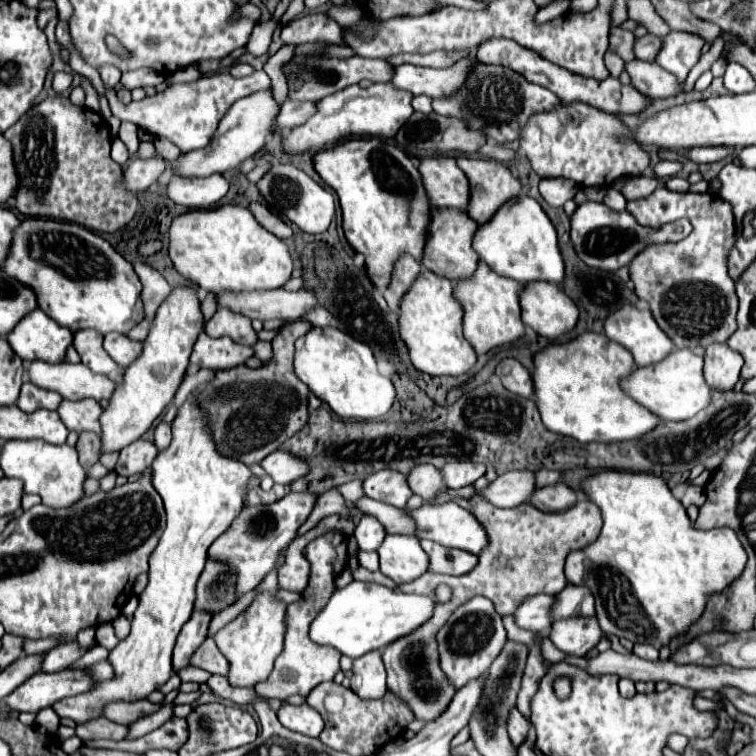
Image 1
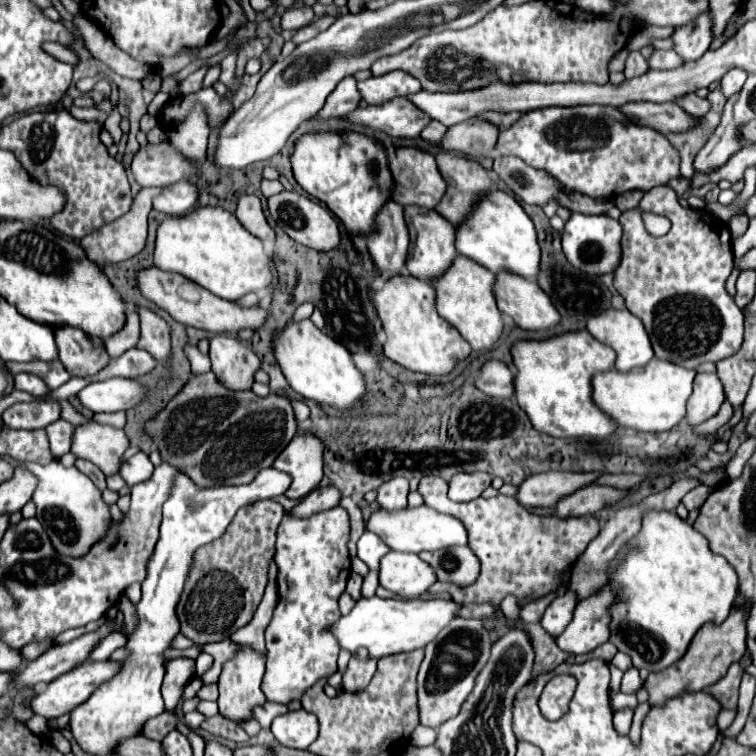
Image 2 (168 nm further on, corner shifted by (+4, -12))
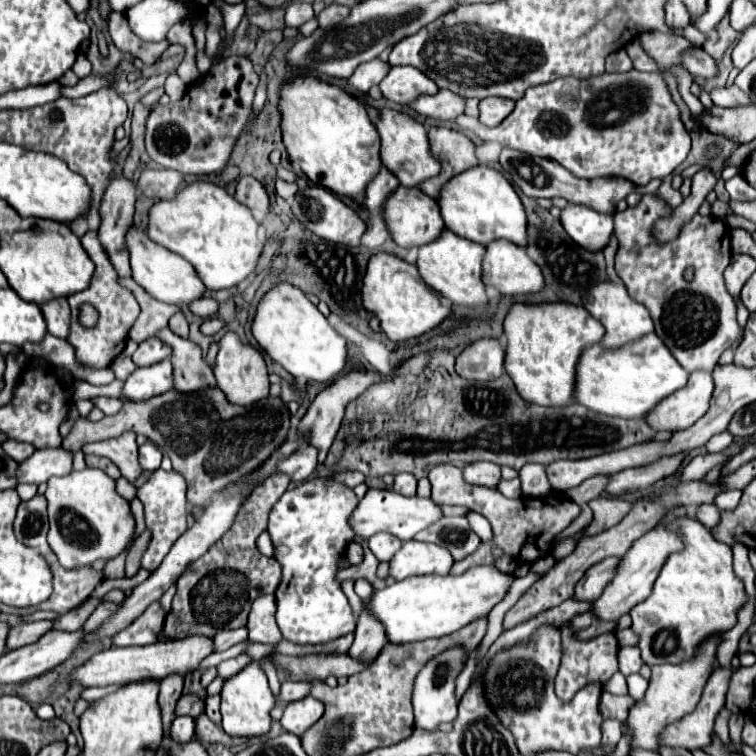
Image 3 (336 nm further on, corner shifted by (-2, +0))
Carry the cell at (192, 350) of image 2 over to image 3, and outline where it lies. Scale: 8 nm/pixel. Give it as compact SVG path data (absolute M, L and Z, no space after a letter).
M177 310L177 312L171 316L171 320L169 320L167 326L169 326L175 334L179 334L181 338L187 338L187 334L189 334L189 326L187 326L187 320L185 320L185 316L183 316L181 310Z

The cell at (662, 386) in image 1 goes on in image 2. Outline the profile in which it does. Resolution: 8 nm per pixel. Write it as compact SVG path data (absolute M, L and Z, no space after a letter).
M653 358L643 368L633 368L631 372L603 372L593 378L593 402L623 428L643 430L643 432L665 432L675 428L685 420L685 406L693 392L695 370L671 364L667 360Z

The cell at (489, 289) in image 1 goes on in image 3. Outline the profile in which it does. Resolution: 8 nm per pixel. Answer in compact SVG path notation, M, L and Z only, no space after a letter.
M445 228L445 236L441 236L441 240L433 240L433 244L425 244L425 248L419 248L417 268L425 284L429 284L441 296L449 298L453 304L467 308L485 308L487 296L485 296L485 286L481 282L483 254L485 246L465 240Z

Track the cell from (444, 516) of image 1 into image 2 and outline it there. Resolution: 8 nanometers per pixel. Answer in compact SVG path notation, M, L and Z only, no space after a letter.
M419 506L419 508L403 508L397 512L387 512L387 510L377 510L371 514L367 530L375 532L391 550L401 550L401 552L435 552L439 548L449 548L449 546L465 546L467 542L467 530L459 520L447 514L439 514L429 506Z

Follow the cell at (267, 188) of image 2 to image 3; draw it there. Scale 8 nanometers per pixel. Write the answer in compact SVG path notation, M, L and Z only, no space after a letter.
M277 178L277 194L290 201L297 194L297 184L287 184L287 182Z

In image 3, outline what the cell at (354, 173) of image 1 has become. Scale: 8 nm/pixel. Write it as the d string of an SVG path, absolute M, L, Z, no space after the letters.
M315 76L285 80L277 108L289 160L299 164L311 182L335 194L359 200L367 182L381 168L379 134L365 108L343 88L317 80Z

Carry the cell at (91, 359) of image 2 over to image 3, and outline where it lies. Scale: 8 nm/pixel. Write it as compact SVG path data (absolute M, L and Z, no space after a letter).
M49 300L49 304L41 304L41 312L45 316L47 330L57 338L67 338L71 316L67 300Z

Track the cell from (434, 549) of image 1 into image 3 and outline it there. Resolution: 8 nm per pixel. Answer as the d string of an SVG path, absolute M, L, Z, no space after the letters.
M441 518L437 524L431 524L425 532L417 534L415 540L445 546L455 560L463 560L473 554L481 544L481 538L469 528L465 518Z

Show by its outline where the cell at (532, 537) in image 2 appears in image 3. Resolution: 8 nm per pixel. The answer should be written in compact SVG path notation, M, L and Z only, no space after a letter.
M451 464L435 466L429 472L429 480L431 480L431 486L433 486L431 500L435 504L461 504L461 506L467 506L473 512L485 516L491 522L493 534L495 534L495 540L491 544L483 542L475 554L467 556L461 562L455 562L453 568L451 568L451 574L463 574L471 566L493 564L493 556L491 556L493 544L503 548L513 558L521 558L525 562L535 562L537 558L551 552L551 542L553 542L555 534L565 530L579 516L579 506L575 502L571 502L569 498L563 500L559 496L545 496L545 498L517 498L517 500L511 500L511 498L505 498L499 490L467 484L463 480L461 468L451 466Z

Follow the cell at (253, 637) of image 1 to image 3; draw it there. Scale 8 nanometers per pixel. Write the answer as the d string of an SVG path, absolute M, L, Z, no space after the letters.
M251 662L237 676L229 678L221 690L221 714L223 714L223 730L233 738L253 738L265 736L271 730L271 710L275 706L275 698L267 684L267 676L257 662Z

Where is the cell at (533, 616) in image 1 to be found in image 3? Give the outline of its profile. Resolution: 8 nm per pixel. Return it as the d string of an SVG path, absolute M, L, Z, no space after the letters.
M611 556L611 558L597 562L593 568L589 568L585 572L583 580L579 580L573 598L577 598L577 600L597 600L597 596L601 596L601 592L605 590L605 584L609 584L613 574L617 572L619 562L621 562L621 558Z

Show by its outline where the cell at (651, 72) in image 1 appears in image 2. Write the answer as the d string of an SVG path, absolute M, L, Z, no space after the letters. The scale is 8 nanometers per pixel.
M691 92L691 94L683 94L683 96L679 96L679 98L673 100L673 102L677 102L679 108L683 108L687 114L697 116L697 118L705 116L707 110L709 110L709 102L703 100L703 98L699 98L699 96L695 96L693 92Z

